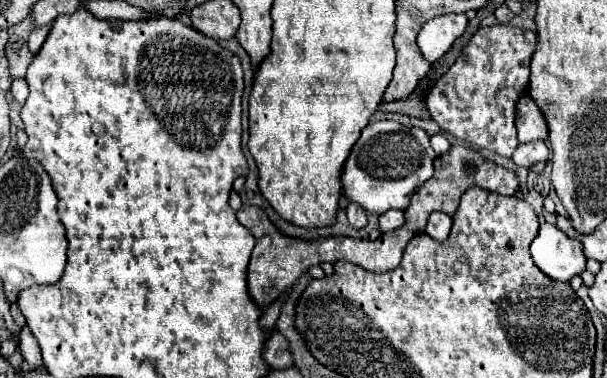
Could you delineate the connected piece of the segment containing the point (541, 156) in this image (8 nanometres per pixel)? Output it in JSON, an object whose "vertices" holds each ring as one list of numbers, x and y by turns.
{"vertices":[[541,142,521,144,513,154,513,162,517,164,517,168,527,168,527,170,531,170,531,166,537,162,547,162,547,160,549,160,549,148]]}

